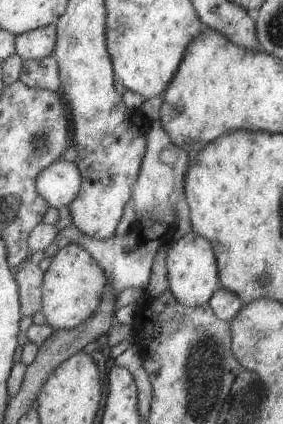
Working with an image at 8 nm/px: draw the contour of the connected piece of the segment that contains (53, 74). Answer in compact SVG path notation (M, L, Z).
M52 54L41 59L21 61L22 70L18 81L22 81L28 88L52 91L60 96L59 74L56 61Z

